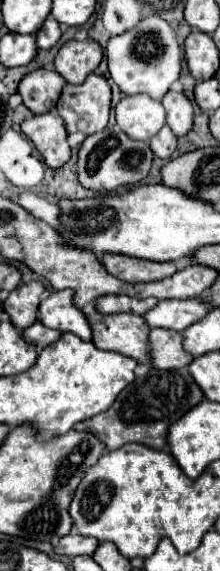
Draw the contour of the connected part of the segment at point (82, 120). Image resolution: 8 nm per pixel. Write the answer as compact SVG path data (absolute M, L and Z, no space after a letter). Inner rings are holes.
M90 74L86 82L80 86L66 84L56 110L66 122L68 132L84 132L86 136L90 136L104 130L108 124L108 114L110 114L110 86L106 78L100 74Z

